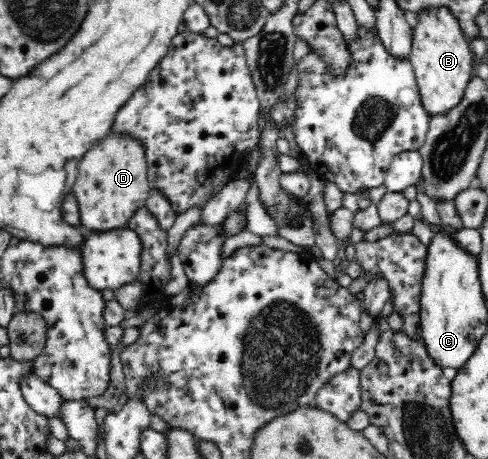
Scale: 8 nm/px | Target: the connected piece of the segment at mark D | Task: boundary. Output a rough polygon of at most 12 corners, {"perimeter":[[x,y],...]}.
{"perimeter":[[112,133],[72,185],[87,233],[125,228],[150,189],[142,145]]}

